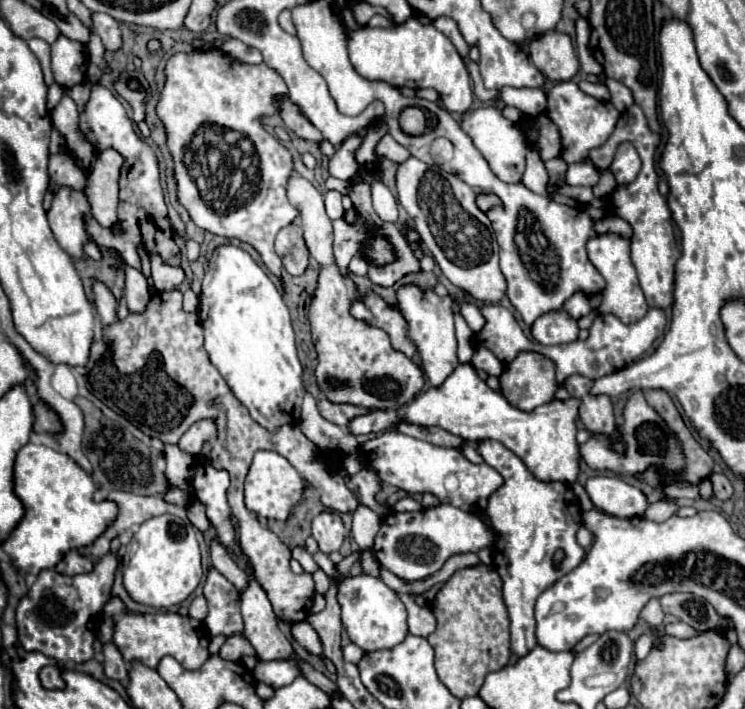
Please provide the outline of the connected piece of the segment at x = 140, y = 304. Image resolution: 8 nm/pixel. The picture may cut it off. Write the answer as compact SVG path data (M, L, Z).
M121 263L121 269L125 271L125 295L127 295L127 307L133 313L139 313L145 309L151 293L147 287L147 279L141 269L135 269L127 263Z

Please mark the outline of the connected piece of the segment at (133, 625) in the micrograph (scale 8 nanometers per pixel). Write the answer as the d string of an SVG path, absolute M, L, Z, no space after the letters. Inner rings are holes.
M125 613L115 623L115 637L113 643L119 647L127 665L139 661L147 667L157 667L165 655L175 657L183 669L195 671L203 661L209 657L209 633L207 627L191 617L181 617L179 613L149 613L149 615L135 615Z

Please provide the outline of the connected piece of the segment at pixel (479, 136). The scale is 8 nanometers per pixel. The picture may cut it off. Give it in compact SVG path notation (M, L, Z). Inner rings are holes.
M481 107L481 109L467 111L461 117L461 129L473 139L475 147L485 157L491 171L501 181L521 183L521 177L523 177L523 171L525 171L525 153L529 151L529 141L527 141L525 133L521 133L519 127L513 121L505 119L503 113L497 107Z

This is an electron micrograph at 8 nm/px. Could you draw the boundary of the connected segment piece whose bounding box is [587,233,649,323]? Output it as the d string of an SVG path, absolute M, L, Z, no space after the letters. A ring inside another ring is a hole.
M613 233L607 235L595 235L587 241L587 253L589 253L589 261L595 265L595 269L605 277L607 285L601 293L601 305L599 311L601 313L613 313L617 315L623 323L635 323L639 319L643 319L649 311L647 303L645 303L645 295L639 287L639 279L637 279L637 271L635 265L631 263L629 257L629 239L621 239Z

